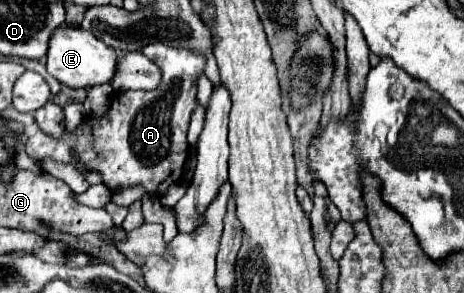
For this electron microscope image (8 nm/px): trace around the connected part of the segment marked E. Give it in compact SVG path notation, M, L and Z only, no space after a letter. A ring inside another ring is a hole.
M59 27L49 41L45 65L47 71L63 85L71 89L89 89L95 85L109 83L115 77L117 53L89 31L83 31L81 27Z

